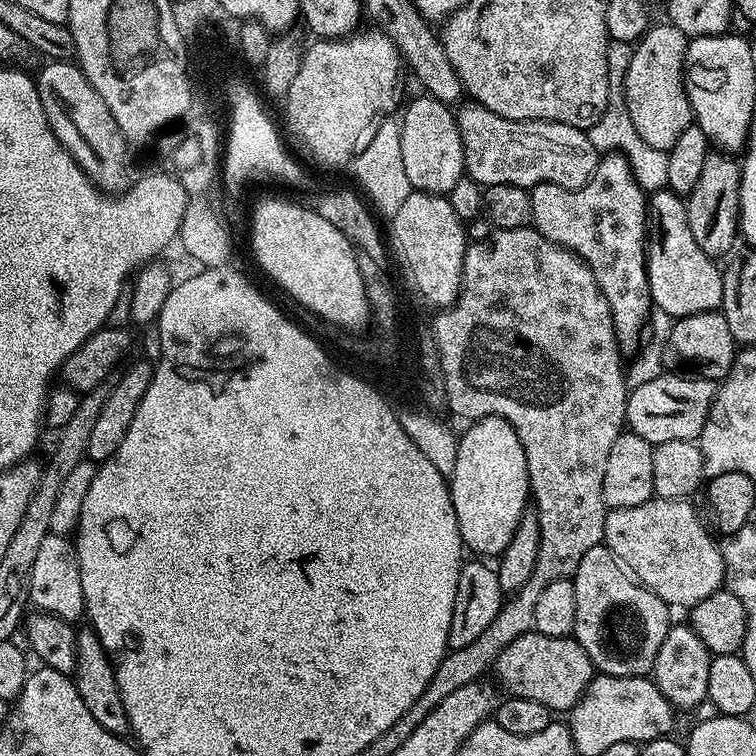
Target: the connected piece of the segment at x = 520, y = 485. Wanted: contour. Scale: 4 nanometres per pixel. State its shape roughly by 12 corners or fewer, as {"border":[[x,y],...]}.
{"border":[[514,426],[459,437],[450,477],[465,549],[498,558],[530,502]]}

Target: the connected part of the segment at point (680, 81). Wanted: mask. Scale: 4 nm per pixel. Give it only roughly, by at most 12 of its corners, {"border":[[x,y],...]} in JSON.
{"border":[[653,23],[636,41],[624,92],[643,142],[667,152],[694,113],[689,37]]}

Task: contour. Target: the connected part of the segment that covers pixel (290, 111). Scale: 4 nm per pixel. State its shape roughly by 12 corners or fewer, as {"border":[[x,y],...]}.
{"border":[[379,30],[316,38],[282,98],[320,164],[344,164],[400,100]]}

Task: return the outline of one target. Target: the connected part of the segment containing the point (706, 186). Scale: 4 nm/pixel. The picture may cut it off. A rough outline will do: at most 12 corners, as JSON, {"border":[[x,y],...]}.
{"border":[[709,151],[686,197],[690,234],[707,256],[733,251],[740,164]]}

